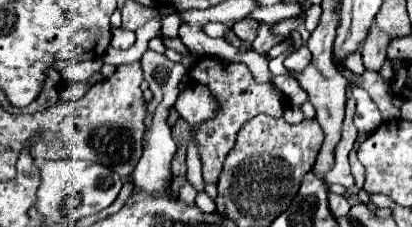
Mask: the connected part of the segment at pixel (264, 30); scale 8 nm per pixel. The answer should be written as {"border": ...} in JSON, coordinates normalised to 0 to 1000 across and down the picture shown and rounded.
{"border":[[[636,97],[636,106],[626,115],[626,167],[617,176],[617,220],[621,220],[626,238],[646,238],[660,203],[670,203],[670,194],[680,194],[680,185],[689,185],[689,176],[694,176],[694,163],[660,141],[660,106]]]}

